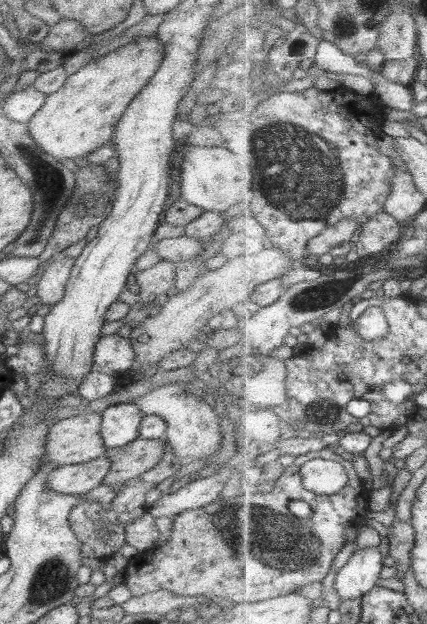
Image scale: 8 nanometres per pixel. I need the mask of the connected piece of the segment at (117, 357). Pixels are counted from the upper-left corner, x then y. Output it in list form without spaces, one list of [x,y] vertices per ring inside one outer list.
[[[119,334],[101,336],[95,345],[93,362],[112,372],[131,370],[135,364],[135,352],[129,338]]]

